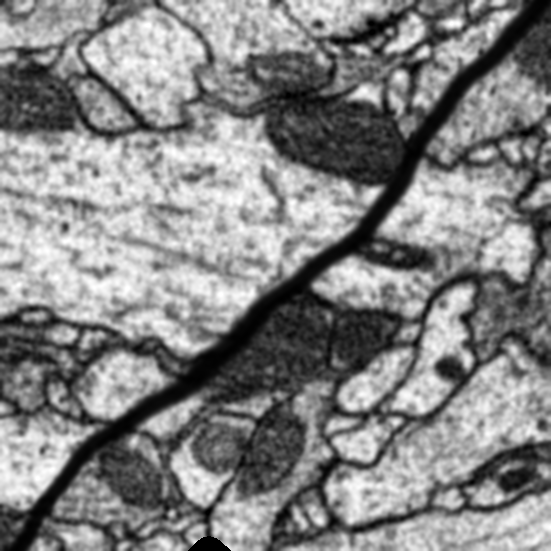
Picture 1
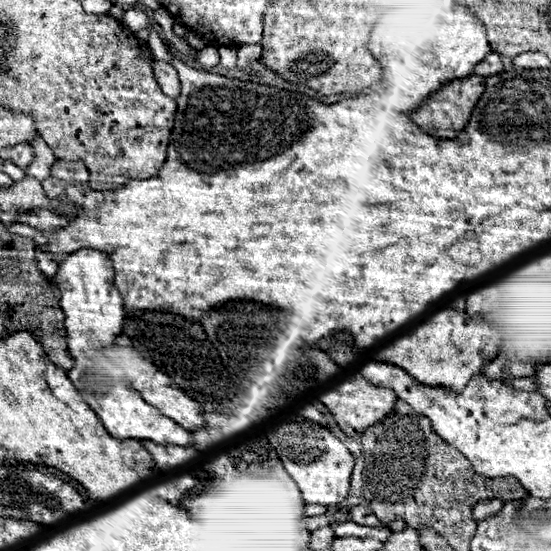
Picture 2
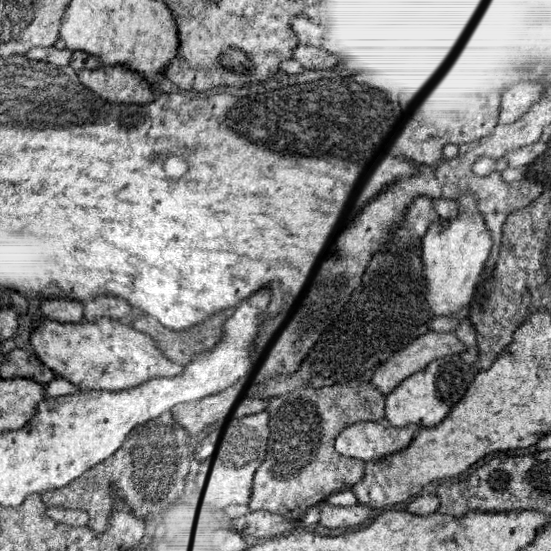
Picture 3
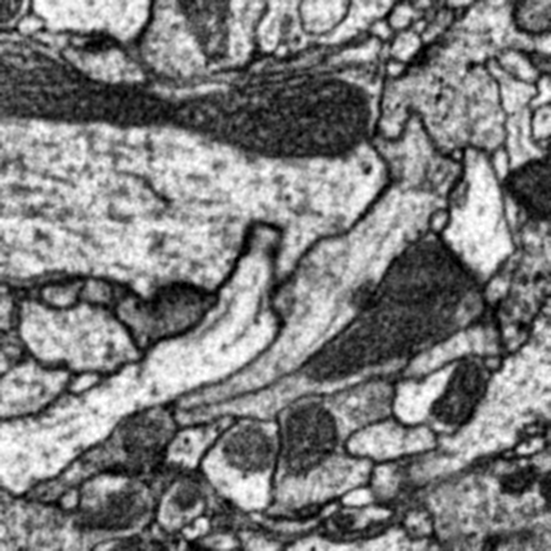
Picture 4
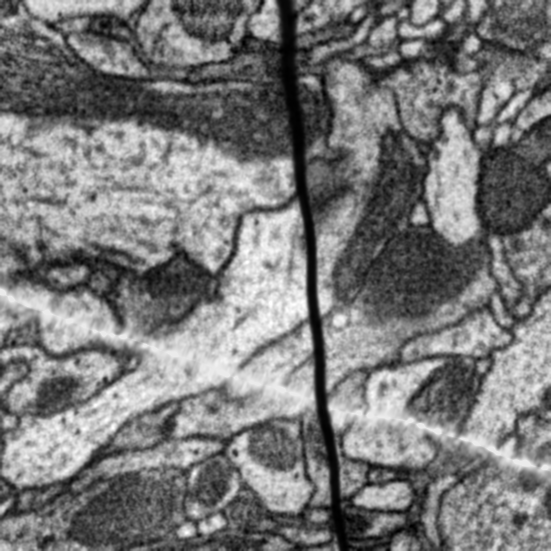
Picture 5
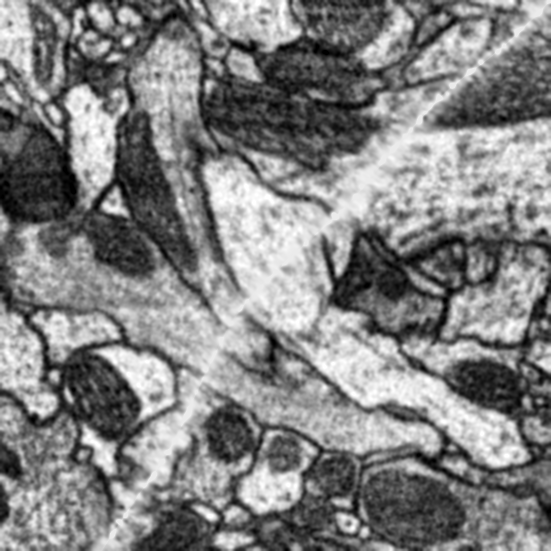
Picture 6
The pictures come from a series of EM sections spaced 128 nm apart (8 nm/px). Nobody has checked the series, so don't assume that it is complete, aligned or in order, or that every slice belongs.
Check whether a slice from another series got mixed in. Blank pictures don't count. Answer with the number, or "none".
none

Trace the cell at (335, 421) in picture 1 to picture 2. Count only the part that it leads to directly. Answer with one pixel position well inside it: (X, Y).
(92, 309)

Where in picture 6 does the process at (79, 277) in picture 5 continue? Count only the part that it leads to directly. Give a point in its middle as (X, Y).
(478, 265)

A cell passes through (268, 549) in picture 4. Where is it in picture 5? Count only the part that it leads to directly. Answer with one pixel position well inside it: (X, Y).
(303, 538)

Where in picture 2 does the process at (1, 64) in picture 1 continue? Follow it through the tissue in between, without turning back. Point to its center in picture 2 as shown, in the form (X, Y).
(538, 61)

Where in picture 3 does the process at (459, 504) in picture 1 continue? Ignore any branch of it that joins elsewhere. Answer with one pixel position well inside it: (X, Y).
(425, 504)

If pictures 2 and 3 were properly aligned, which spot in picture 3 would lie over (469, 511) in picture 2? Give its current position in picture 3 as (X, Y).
(87, 522)

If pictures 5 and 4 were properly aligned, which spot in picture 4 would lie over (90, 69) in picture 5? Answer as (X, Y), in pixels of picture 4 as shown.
(85, 73)

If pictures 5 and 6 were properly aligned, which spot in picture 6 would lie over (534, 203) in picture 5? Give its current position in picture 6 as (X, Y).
(1, 198)

